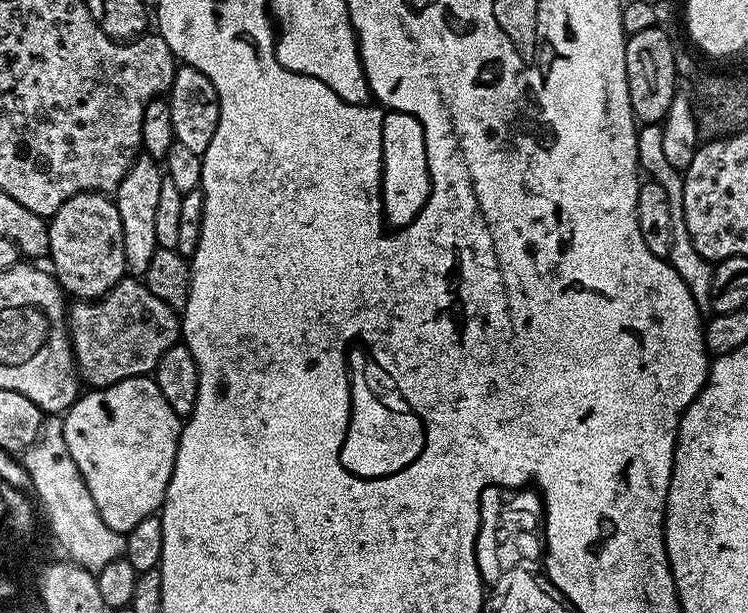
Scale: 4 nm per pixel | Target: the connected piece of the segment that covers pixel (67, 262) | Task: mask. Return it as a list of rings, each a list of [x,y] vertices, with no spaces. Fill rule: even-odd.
[[[79,192],[70,197],[66,202],[62,202],[62,206],[59,210],[50,217],[48,220],[48,233],[50,234],[50,246],[48,247],[48,256],[52,265],[50,265],[51,271],[54,273],[56,280],[64,289],[65,293],[69,297],[76,300],[98,300],[100,297],[105,296],[111,288],[116,285],[120,280],[125,279],[126,276],[126,254],[124,253],[124,247],[122,246],[122,218],[118,214],[118,206],[115,199],[109,198],[102,192]]]

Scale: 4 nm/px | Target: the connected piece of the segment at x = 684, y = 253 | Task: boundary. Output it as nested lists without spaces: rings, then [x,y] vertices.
[[[645,124],[636,133],[638,142],[638,158],[643,175],[649,181],[660,183],[666,190],[666,198],[670,208],[670,226],[672,227],[672,241],[670,242],[669,254],[666,257],[673,270],[686,282],[694,302],[700,309],[708,308],[710,302],[710,282],[712,281],[713,265],[698,250],[694,250],[694,242],[690,242],[690,234],[686,230],[684,221],[684,178],[681,169],[670,166],[666,153],[662,151],[662,127],[660,124]]]

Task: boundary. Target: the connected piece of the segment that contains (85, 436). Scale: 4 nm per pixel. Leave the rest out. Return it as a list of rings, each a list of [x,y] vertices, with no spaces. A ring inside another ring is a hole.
[[[151,375],[131,376],[105,388],[93,388],[85,391],[72,403],[72,407],[63,413],[62,419],[66,450],[70,450],[70,458],[74,458],[74,463],[78,466],[78,474],[82,474],[82,478],[86,482],[86,490],[90,490],[90,498],[94,498],[94,506],[98,506],[98,514],[102,514],[102,522],[106,522],[106,526],[110,526],[110,530],[118,530],[127,534],[130,530],[134,530],[134,526],[138,526],[138,522],[142,522],[142,518],[150,518],[163,509],[166,490],[170,486],[170,478],[180,445],[182,418],[178,414],[174,414],[174,410],[170,410],[170,402],[166,402],[166,397],[162,395],[162,390],[158,390],[155,379]]]

